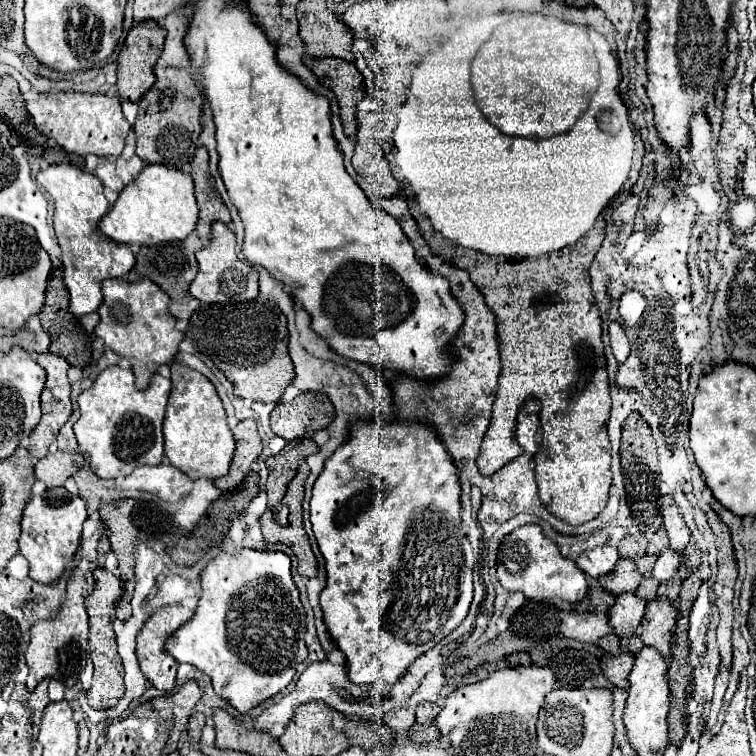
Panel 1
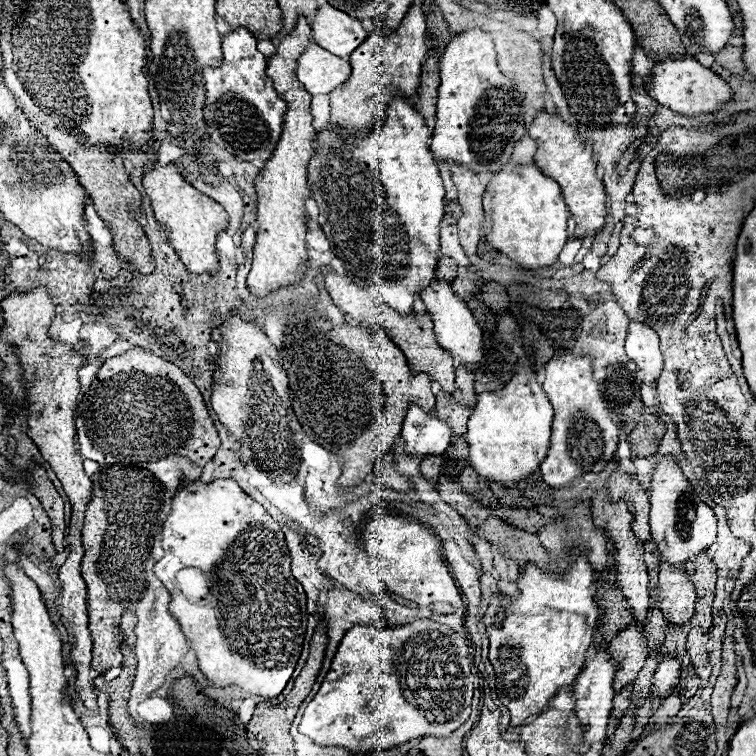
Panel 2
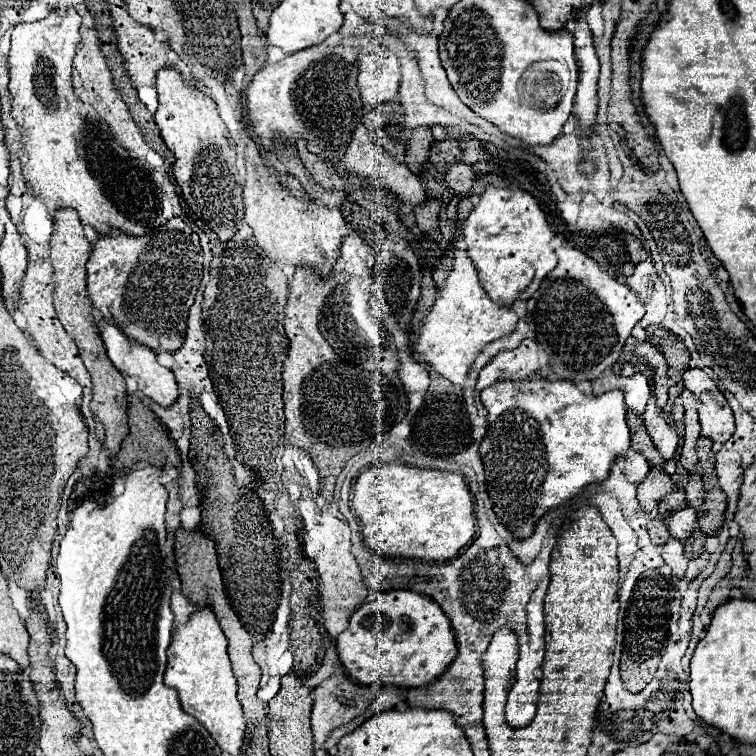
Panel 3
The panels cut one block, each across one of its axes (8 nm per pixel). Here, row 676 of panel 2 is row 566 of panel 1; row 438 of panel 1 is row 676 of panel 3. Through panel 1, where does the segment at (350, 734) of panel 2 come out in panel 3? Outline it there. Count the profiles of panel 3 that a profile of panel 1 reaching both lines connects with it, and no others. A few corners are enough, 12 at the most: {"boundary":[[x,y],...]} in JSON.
{"boundary":[[392,590],[336,638],[358,684],[418,688],[456,658],[450,620]]}

